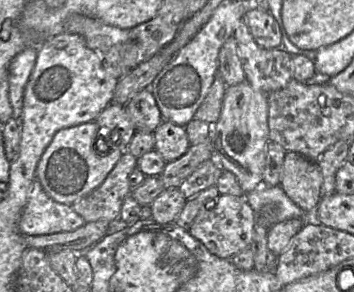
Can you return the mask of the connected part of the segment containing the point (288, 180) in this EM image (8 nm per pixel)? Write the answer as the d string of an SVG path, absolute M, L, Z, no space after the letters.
M286 151L280 187L306 214L312 214L321 199L322 173L316 161Z

